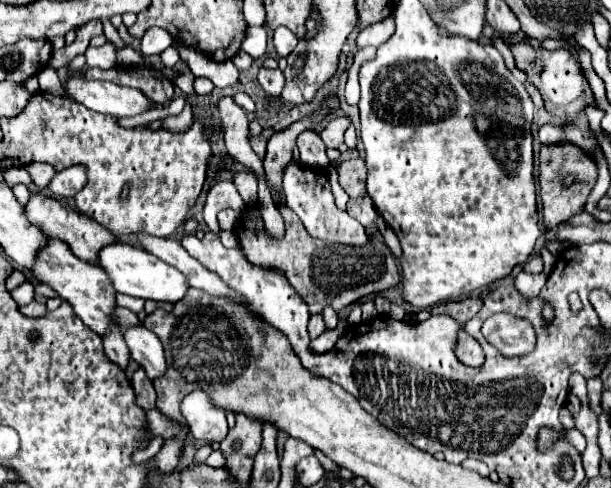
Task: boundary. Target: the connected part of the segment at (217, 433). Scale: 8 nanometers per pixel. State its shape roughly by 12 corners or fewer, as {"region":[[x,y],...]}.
{"region":[[196,391],[182,401],[192,435],[214,443],[228,435],[226,413]]}

